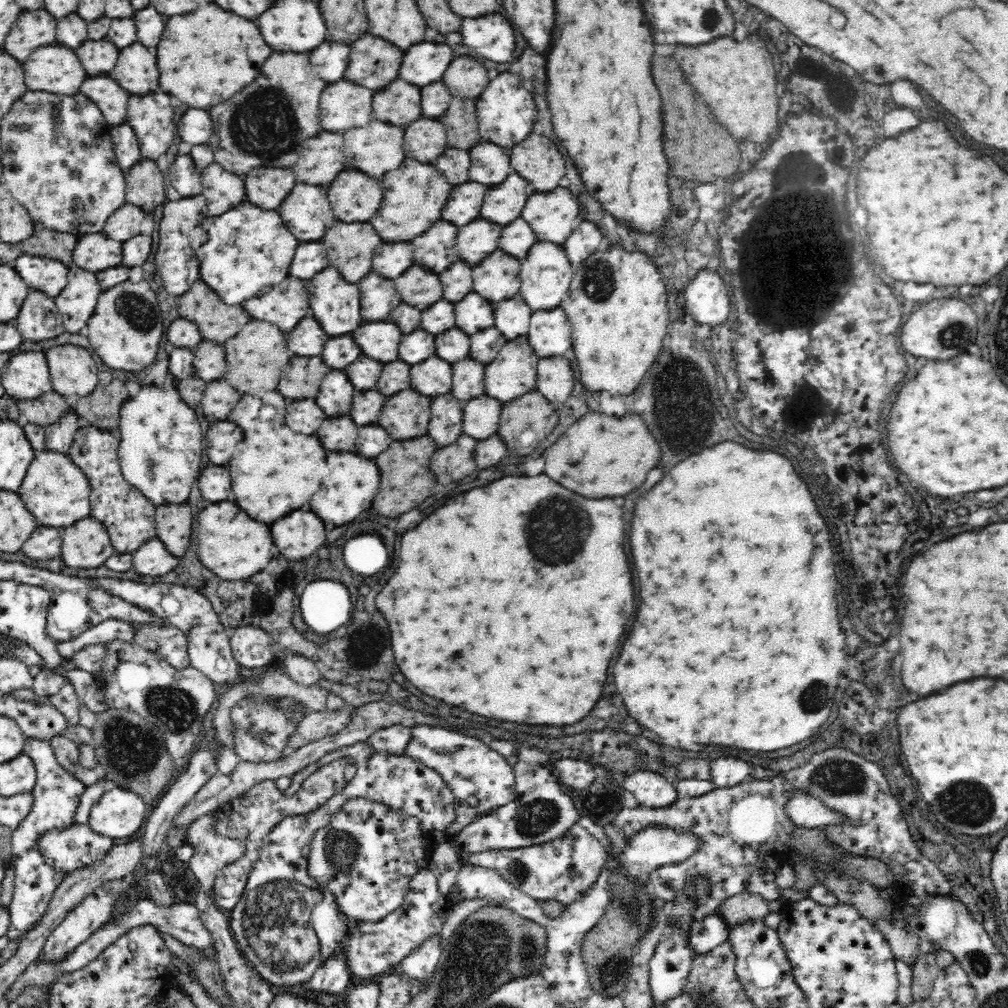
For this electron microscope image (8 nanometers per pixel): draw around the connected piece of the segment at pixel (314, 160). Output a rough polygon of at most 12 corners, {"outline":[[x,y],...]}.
{"outline":[[340,134],[306,140],[294,164],[298,182],[330,184],[344,170]]}

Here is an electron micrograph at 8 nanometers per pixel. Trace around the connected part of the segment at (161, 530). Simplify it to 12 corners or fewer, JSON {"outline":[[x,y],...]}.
{"outline":[[192,506],[156,507],[155,534],[172,555],[190,546]]}

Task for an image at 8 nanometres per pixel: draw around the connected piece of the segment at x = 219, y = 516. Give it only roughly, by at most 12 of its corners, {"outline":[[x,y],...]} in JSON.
{"outline":[[232,502],[198,516],[198,558],[224,582],[272,560],[270,528]]}

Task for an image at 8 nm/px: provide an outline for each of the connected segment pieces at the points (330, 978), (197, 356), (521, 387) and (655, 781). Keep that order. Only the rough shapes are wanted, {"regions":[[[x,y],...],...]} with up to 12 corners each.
{"regions":[[[346,957],[325,958],[305,988],[339,995],[352,980]],[[208,340],[193,350],[194,376],[218,380],[224,350]],[[527,335],[485,365],[485,394],[510,403],[535,390],[539,359]],[[657,772],[622,782],[637,805],[664,808],[677,799],[673,783]]]}

